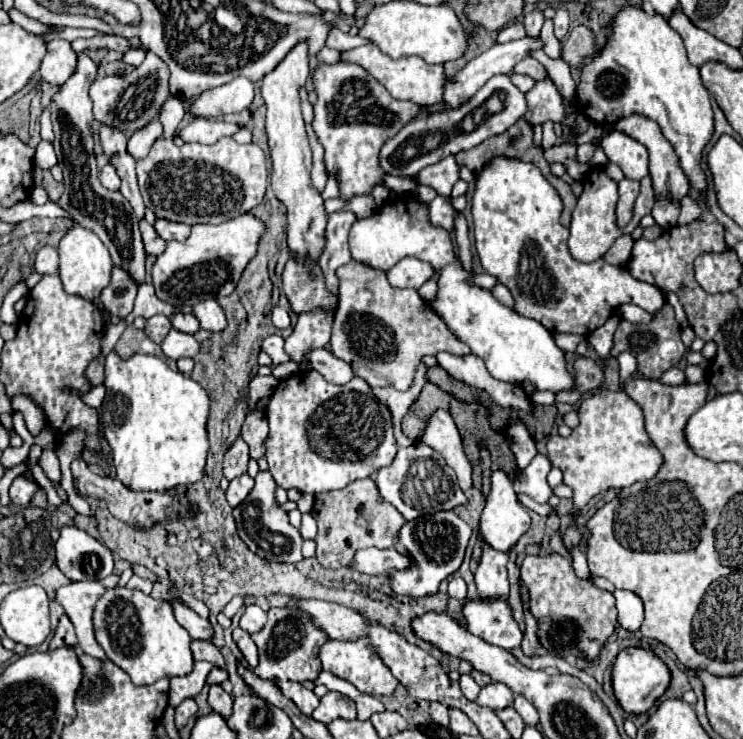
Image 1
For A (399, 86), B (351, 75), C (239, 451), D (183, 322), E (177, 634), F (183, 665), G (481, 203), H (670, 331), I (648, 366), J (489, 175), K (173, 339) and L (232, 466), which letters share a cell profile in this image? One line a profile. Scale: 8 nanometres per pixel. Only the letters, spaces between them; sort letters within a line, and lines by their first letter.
A
B
C L
D
E F
G J
H I
K

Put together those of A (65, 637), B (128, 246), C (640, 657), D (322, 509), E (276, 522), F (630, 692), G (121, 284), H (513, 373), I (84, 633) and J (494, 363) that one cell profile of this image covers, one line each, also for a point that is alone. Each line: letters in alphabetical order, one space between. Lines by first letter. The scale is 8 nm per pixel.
A
B
C F
D
E
G
H J
I

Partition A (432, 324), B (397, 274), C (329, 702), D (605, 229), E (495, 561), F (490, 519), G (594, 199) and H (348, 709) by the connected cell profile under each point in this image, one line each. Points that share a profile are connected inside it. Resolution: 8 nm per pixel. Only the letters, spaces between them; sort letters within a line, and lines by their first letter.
A
B
C H
D G
E
F

